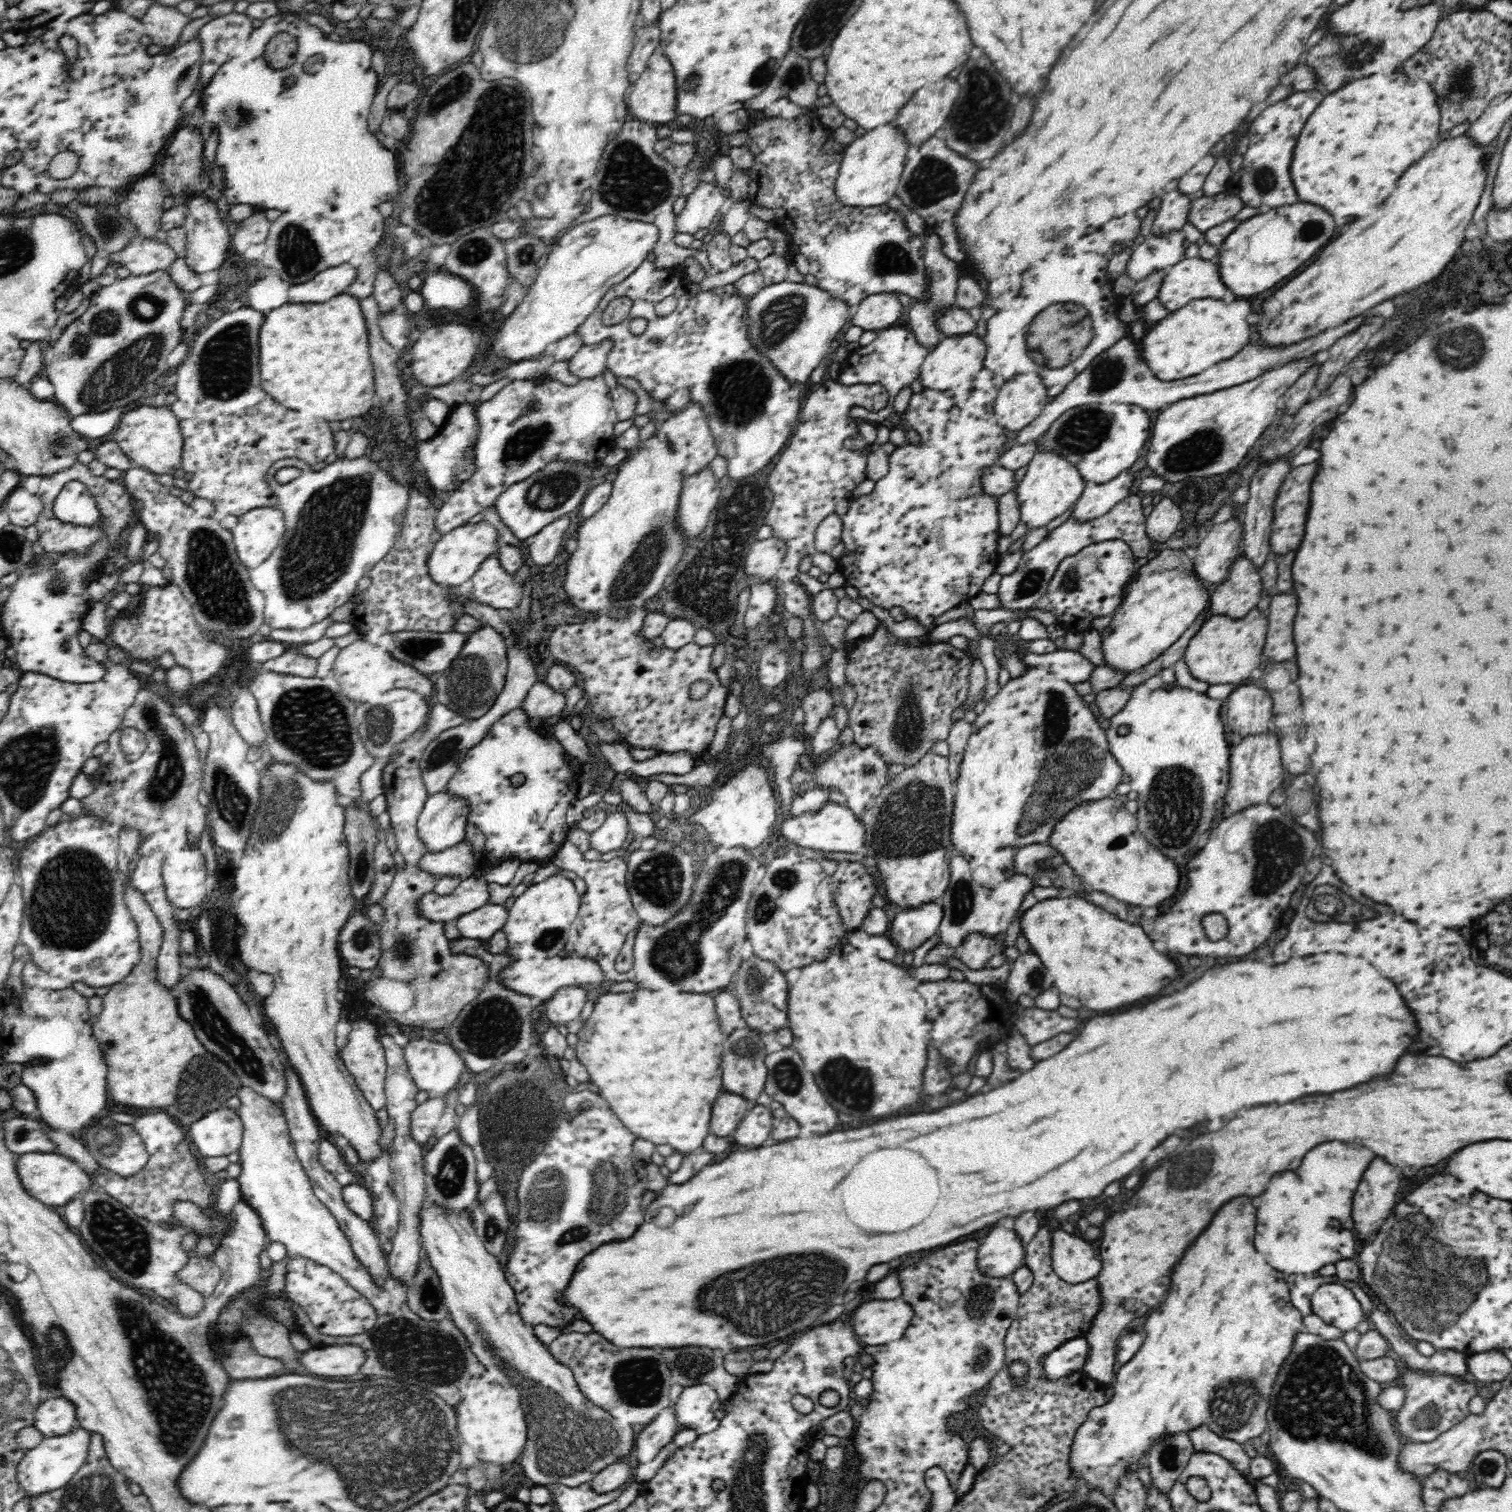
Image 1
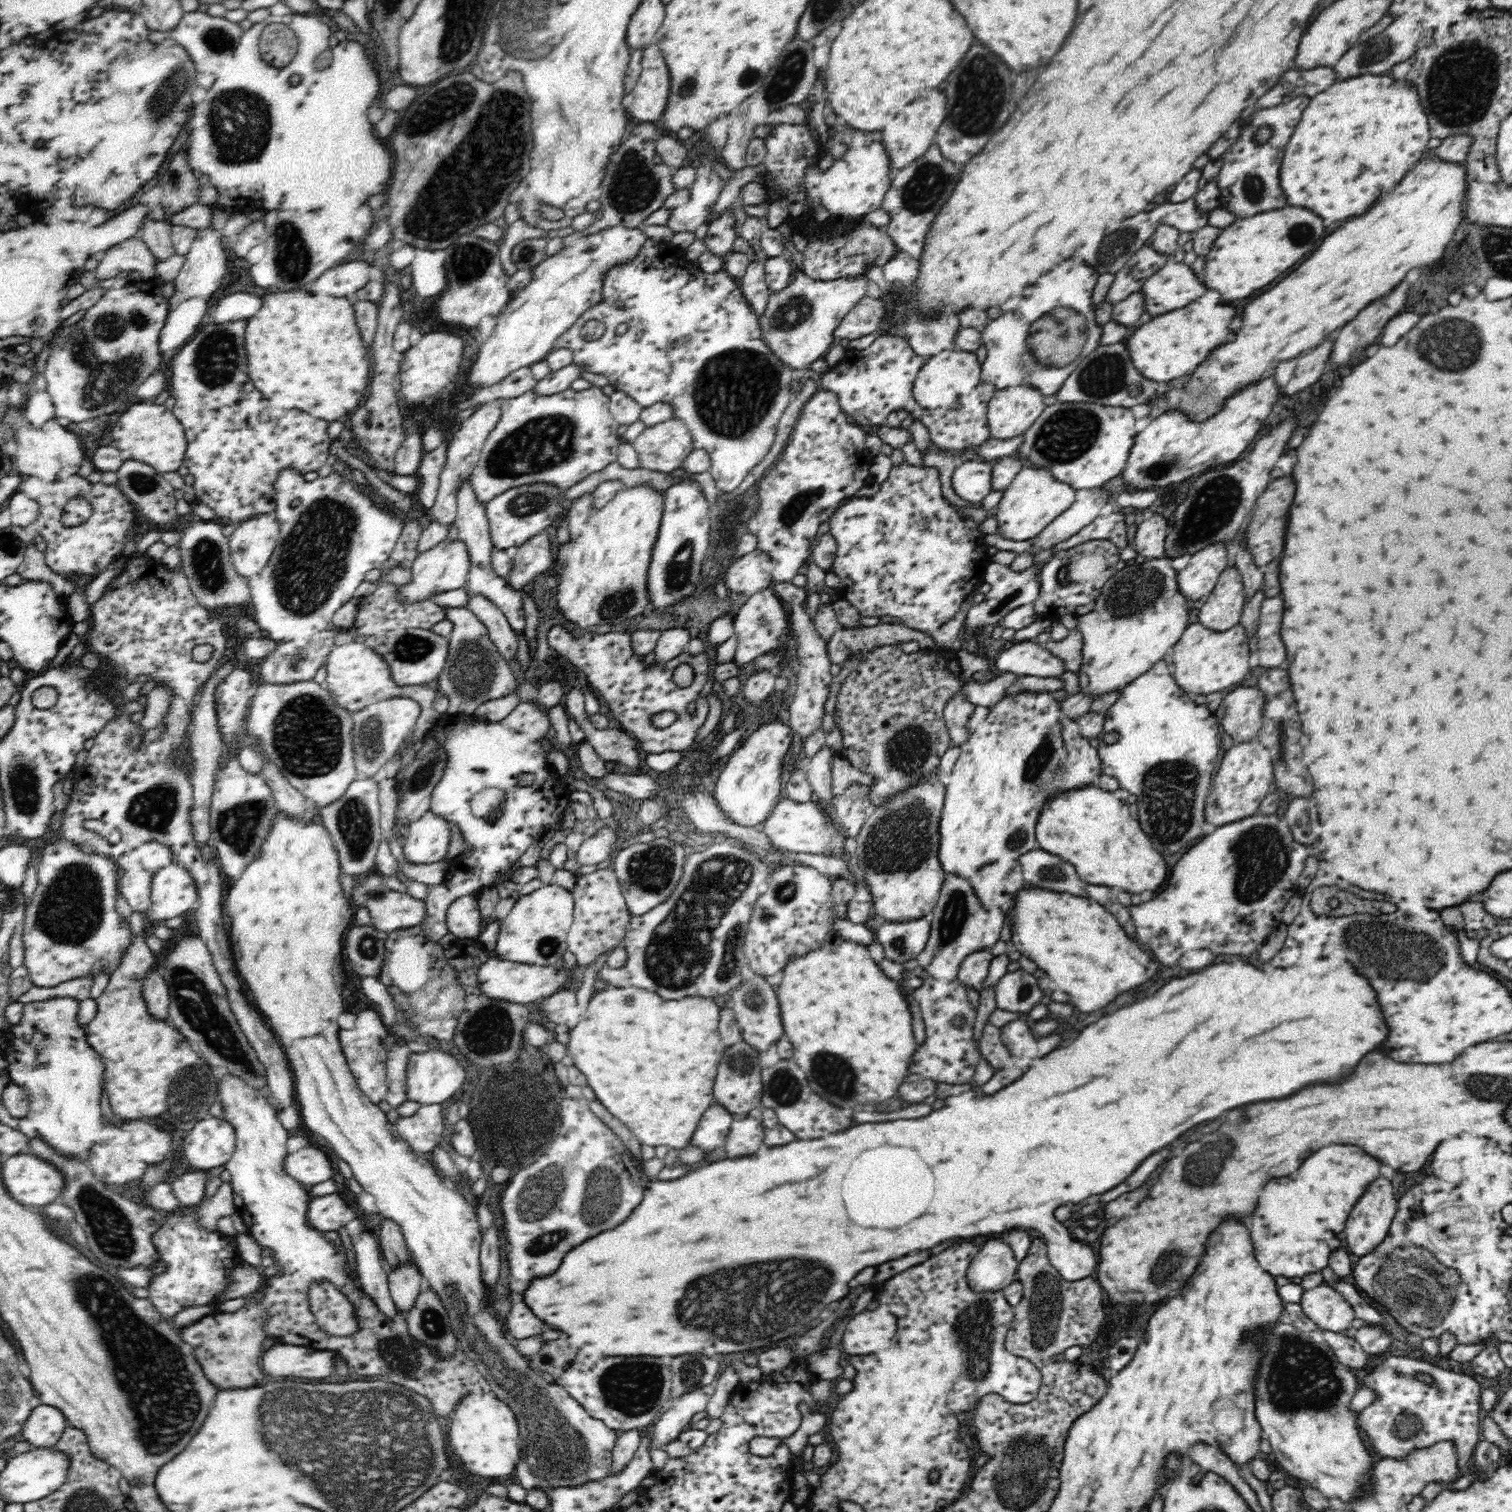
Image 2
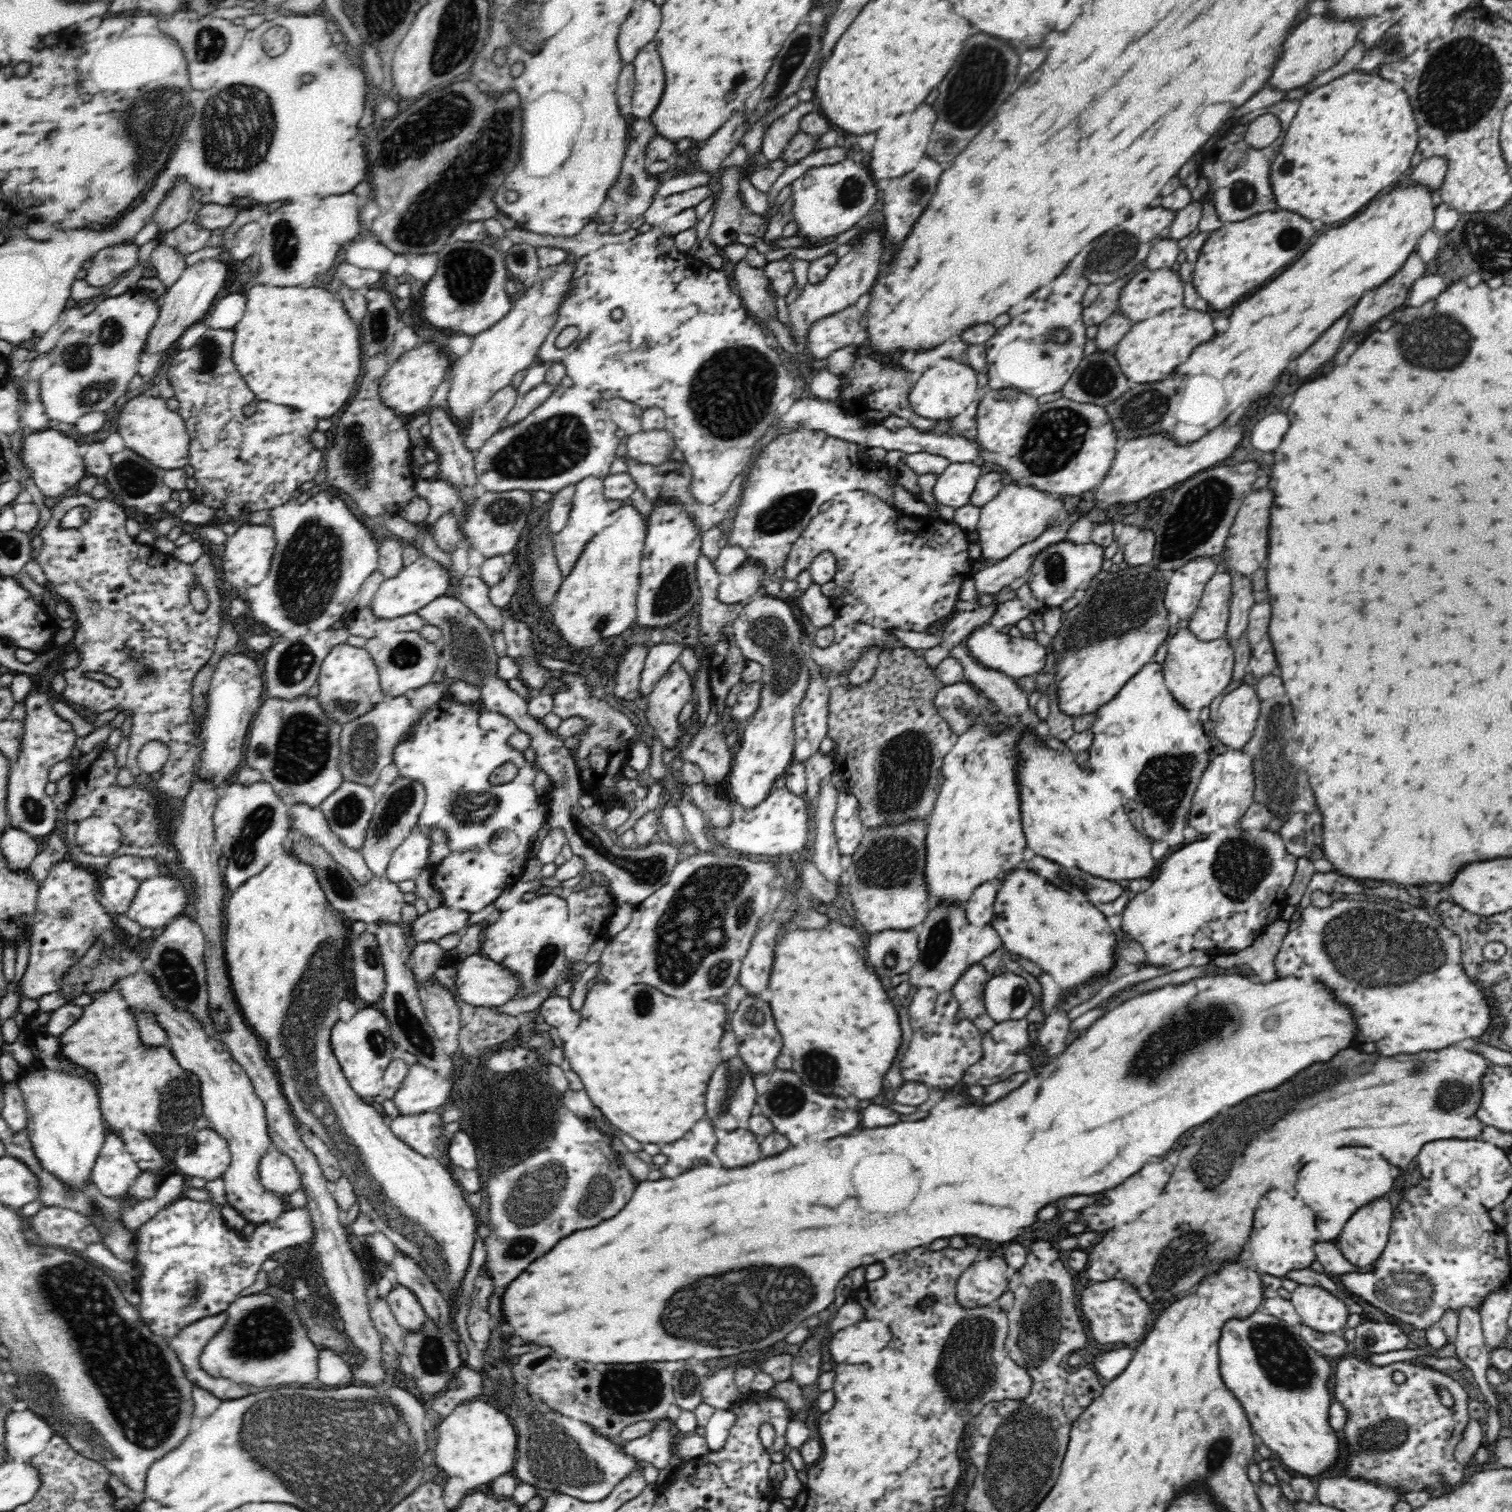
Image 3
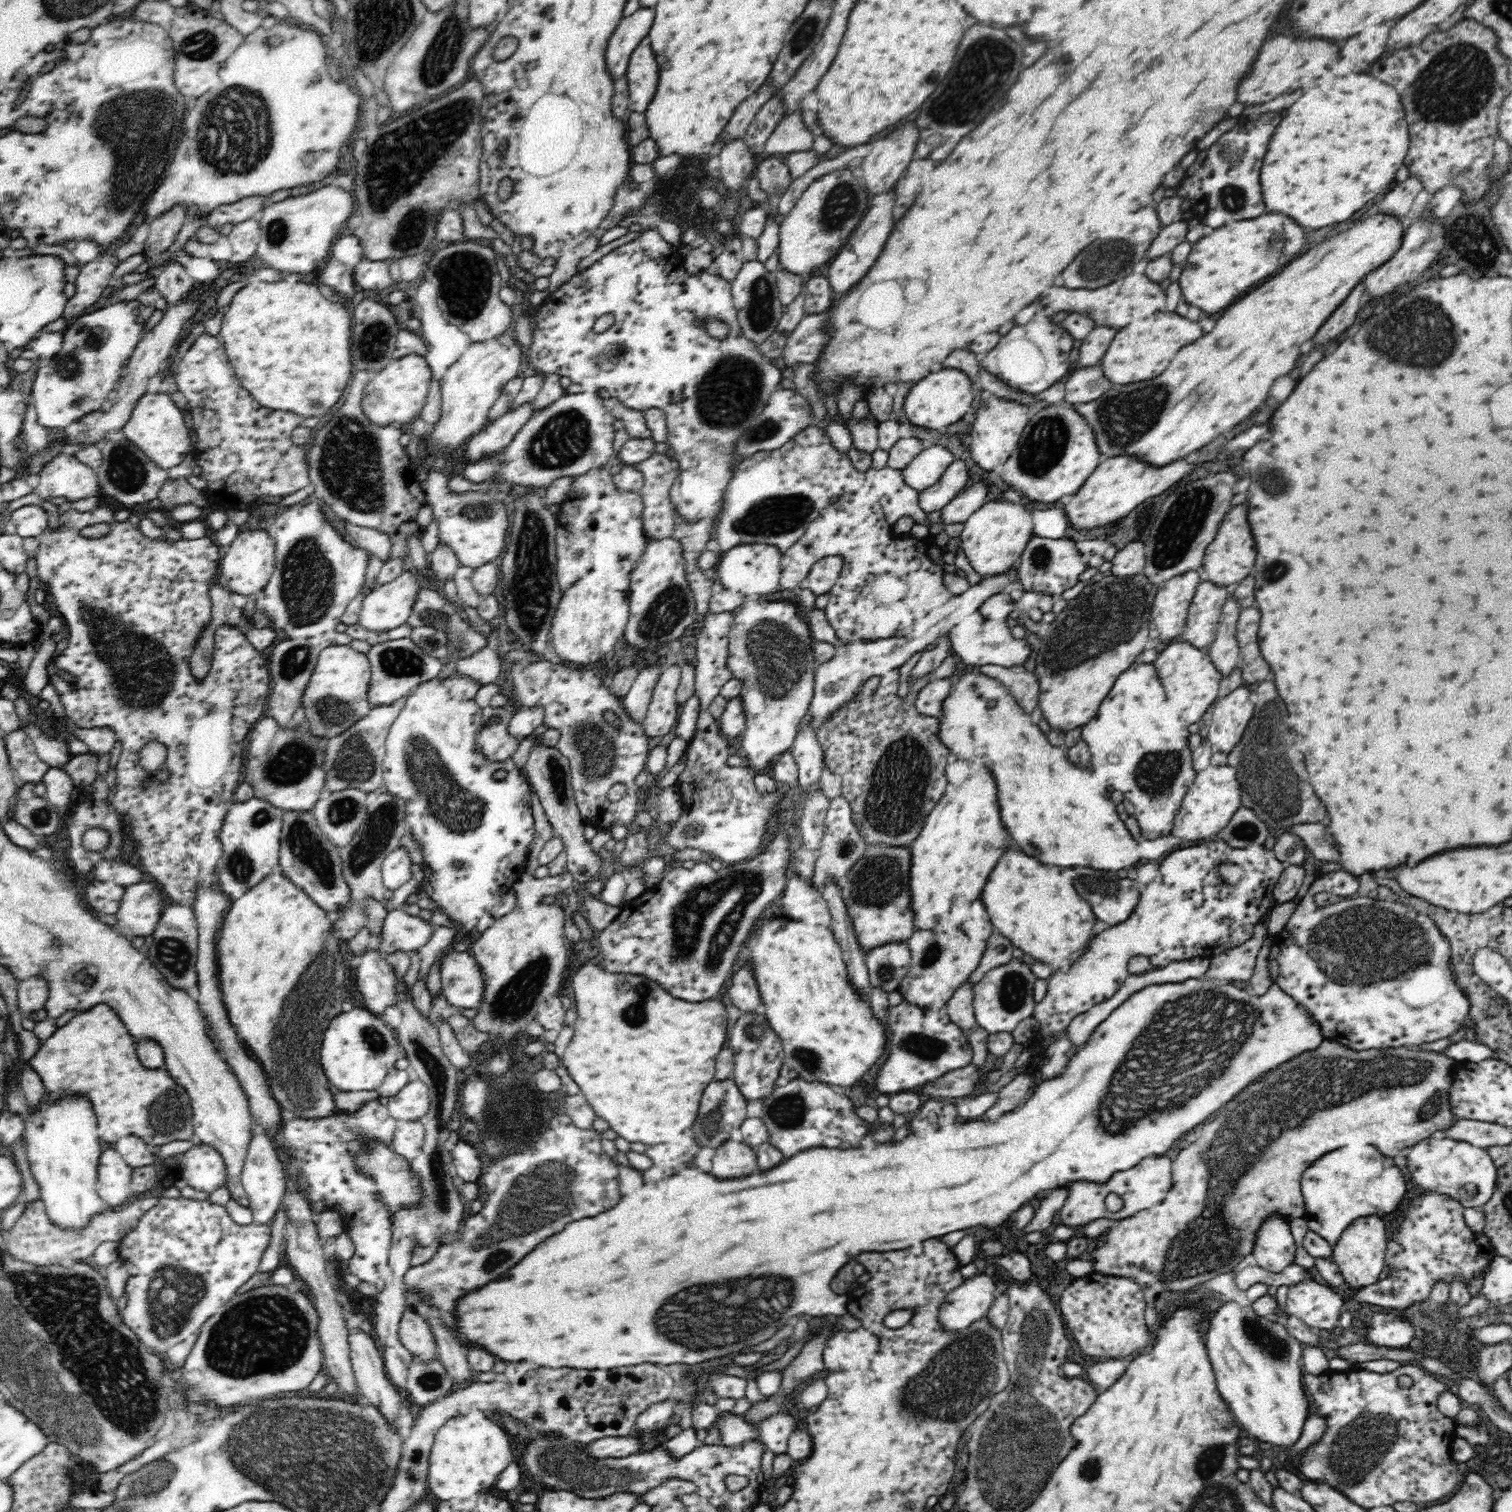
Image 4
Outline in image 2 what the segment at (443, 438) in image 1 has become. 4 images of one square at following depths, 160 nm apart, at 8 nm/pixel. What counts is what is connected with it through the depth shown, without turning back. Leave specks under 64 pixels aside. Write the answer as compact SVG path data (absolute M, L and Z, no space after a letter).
M446 434L446 440L432 452L423 453L422 460L417 470L419 482L422 482L418 492L418 502L423 510L430 510L435 503L439 489L439 476L447 461L447 443L449 434Z

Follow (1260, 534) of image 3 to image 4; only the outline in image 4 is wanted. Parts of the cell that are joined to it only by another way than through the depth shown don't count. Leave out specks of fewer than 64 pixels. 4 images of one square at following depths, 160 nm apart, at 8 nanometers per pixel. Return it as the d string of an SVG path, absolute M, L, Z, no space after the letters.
M1245 503L1232 507L1220 520L1216 536L1204 548L1203 563L1200 568L1202 580L1210 582L1214 586L1231 589L1240 583L1243 578L1251 575L1254 560L1256 560L1256 547L1246 520L1248 520L1248 513L1246 513Z

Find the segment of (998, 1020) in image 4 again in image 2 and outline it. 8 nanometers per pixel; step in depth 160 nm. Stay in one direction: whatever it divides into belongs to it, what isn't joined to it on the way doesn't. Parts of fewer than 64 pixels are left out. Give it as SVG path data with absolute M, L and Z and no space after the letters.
M1019 969L1008 971L995 984L996 1008L1014 1013L1028 1013L1043 998L1039 981Z

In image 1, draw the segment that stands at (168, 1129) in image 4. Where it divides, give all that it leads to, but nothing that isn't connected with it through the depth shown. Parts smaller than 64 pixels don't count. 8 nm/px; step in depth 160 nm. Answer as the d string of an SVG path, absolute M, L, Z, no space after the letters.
M130 885L125 889L125 903L137 922L140 962L120 982L108 986L106 994L101 996L101 1013L92 1026L92 1033L100 1043L108 1066L107 1095L109 1101L116 1102L118 1106L166 1110L170 1116L178 1116L178 1124L186 1126L210 1112L222 1109L228 1098L236 1096L239 1081L226 1064L208 1053L202 1043L196 1040L192 1026L178 1015L178 1005L170 990L156 981L156 962L164 932L158 917L150 909L142 893L132 889Z

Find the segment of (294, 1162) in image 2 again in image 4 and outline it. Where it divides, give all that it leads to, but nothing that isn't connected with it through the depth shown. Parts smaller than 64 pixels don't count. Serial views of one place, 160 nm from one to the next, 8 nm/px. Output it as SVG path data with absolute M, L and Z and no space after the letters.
M267 1132L258 1133L250 1141L247 1150L246 1160L242 1166L240 1183L248 1195L249 1207L253 1212L253 1219L256 1223L267 1224L273 1220L275 1214L281 1208L282 1196L284 1191L291 1188L287 1175L284 1173L284 1165L280 1161L278 1149Z

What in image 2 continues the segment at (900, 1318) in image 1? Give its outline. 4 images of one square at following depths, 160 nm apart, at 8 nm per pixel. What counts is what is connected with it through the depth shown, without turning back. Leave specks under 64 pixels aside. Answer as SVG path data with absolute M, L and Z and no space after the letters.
M886 1309L862 1311L845 1326L841 1338L842 1351L850 1356L878 1352L890 1338L894 1338L896 1328L896 1317Z

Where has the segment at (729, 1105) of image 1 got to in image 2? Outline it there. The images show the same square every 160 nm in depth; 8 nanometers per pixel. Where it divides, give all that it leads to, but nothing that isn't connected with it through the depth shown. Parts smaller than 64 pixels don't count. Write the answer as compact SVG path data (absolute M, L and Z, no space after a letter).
M722 1106L708 1108L686 1147L698 1147L706 1153L712 1152L717 1146L726 1142L733 1120L733 1116Z

